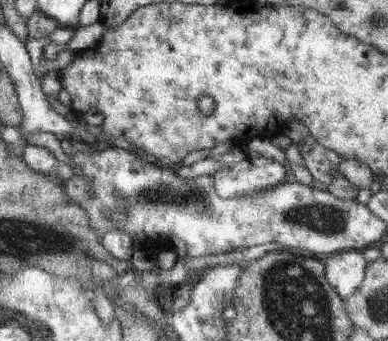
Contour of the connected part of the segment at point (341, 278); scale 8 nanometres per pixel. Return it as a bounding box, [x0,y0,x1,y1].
[325,250,368,299]

